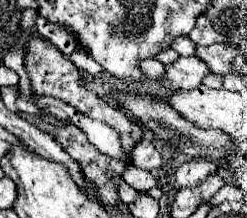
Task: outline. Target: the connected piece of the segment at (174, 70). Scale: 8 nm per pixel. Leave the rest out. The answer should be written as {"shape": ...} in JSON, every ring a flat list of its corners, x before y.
{"shape":[[181,56,175,64,167,66,163,84,171,90,191,90,199,86,207,74,211,74,211,70,199,56]]}

